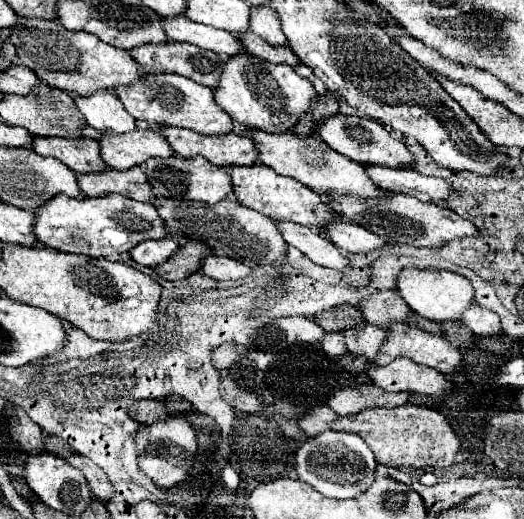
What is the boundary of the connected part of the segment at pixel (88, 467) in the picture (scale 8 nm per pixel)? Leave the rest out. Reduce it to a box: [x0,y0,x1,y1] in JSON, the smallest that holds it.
[67,450,113,502]

